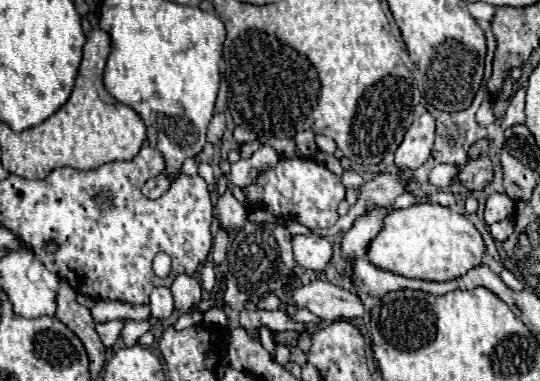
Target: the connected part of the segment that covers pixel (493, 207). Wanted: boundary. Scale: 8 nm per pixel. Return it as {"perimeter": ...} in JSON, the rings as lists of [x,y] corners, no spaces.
{"perimeter":[[[492,193],[484,207],[484,221],[488,225],[492,225],[492,223],[502,221],[508,215],[512,215],[512,211],[514,211],[514,201],[508,199],[506,193]]]}

